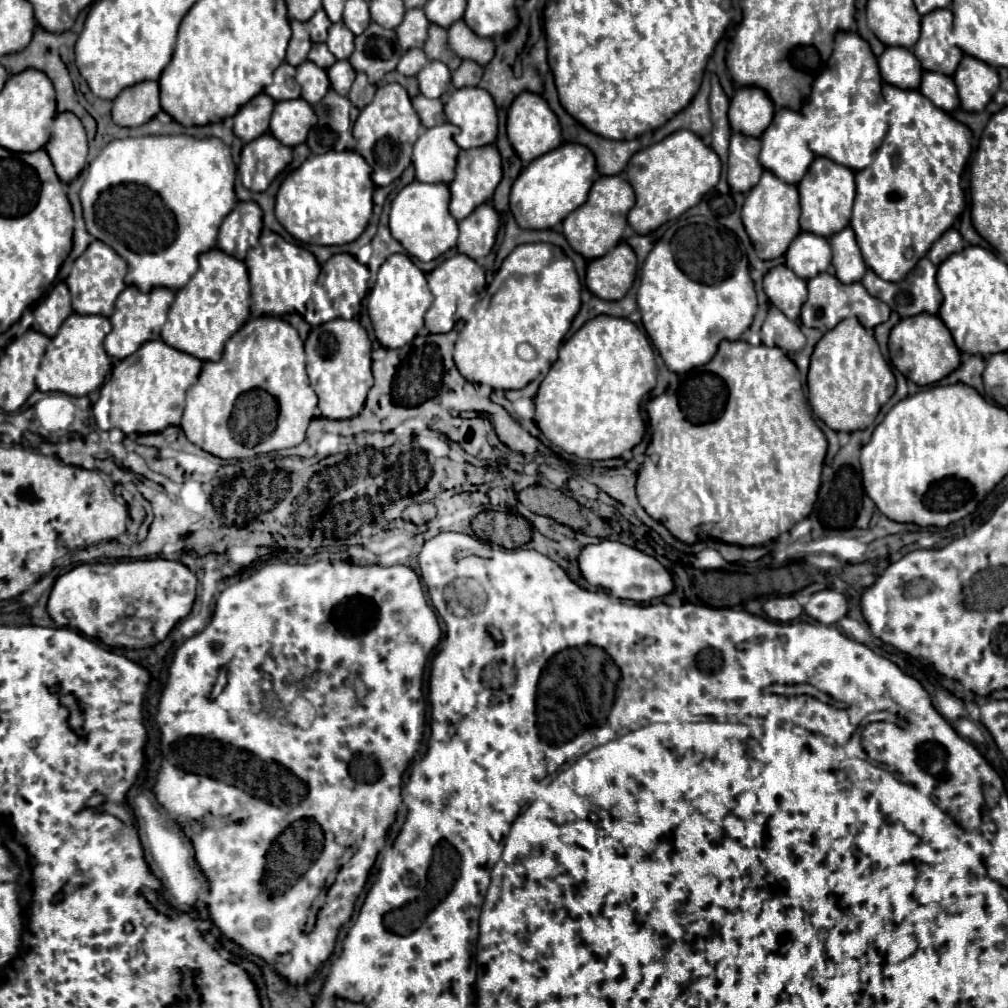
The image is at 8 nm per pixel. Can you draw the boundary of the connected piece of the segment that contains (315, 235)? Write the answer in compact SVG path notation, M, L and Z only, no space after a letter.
M327 151L323 155L311 155L281 183L275 201L275 215L279 223L303 243L345 245L355 241L365 231L373 213L373 189L375 185L371 181L371 167L357 151Z

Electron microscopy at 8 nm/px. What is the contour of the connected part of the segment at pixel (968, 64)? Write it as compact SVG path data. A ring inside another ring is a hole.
M963 55L953 79L965 111L983 111L999 89L997 71L971 55Z

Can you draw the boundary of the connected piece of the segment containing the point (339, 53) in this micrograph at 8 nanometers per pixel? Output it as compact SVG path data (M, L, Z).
M339 21L339 23L333 23L329 29L327 47L331 49L331 53L335 53L337 59L347 59L355 49L353 39L355 39L355 35L345 27L343 21Z

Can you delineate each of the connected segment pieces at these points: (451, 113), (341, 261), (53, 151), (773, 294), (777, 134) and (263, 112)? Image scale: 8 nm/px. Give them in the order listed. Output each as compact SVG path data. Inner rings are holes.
M453 89L445 97L445 115L451 125L459 127L459 133L453 139L461 149L495 143L497 107L485 89Z
M349 253L333 255L327 263L319 263L319 277L313 283L311 297L321 293L325 285L337 317L353 319L359 313L361 299L367 295L369 269ZM317 283L321 287L317 287Z
M69 111L59 113L53 123L53 135L45 145L49 157L53 157L59 179L71 183L87 161L87 135L81 119Z
M787 265L773 267L763 279L763 291L771 305L781 309L791 321L799 319L803 301L807 299L807 281L797 277Z
M777 109L771 125L761 135L761 157L759 157L761 165L765 169L771 169L771 173L775 173L779 179L783 179L791 185L797 185L803 179L803 175L807 173L811 161L815 159L815 153L811 153L809 145L797 135L797 123L799 121L801 121L799 111Z
M267 93L255 95L249 103L245 103L233 117L233 133L243 141L253 141L259 133L269 131L269 119L273 113L275 101Z

